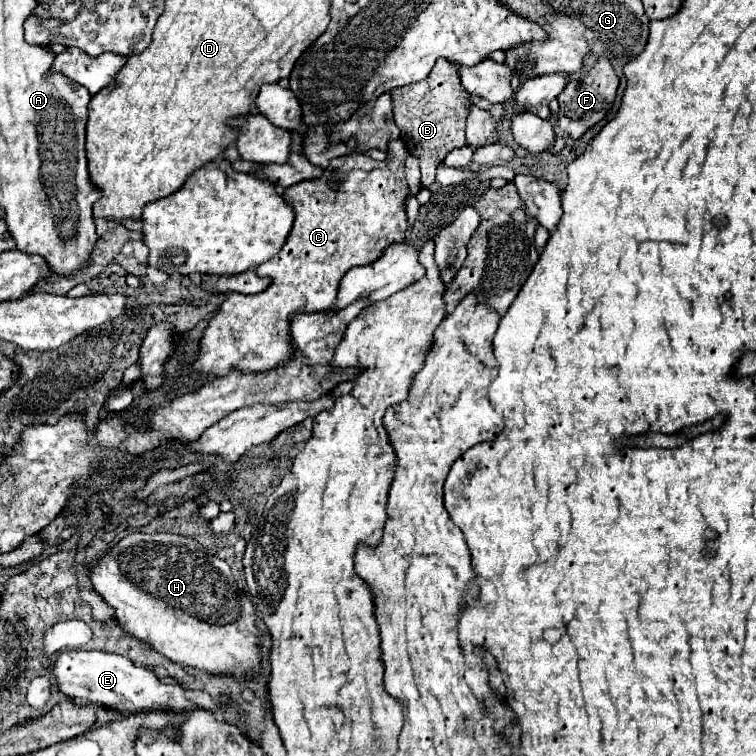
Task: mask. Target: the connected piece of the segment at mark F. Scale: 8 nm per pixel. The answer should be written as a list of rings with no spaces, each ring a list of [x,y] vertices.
[[[599,58],[587,74],[571,76],[569,84],[565,86],[565,92],[561,92],[561,96],[557,98],[561,130],[571,134],[571,138],[575,138],[575,140],[581,138],[589,128],[593,128],[597,122],[601,122],[607,116],[607,112],[611,110],[611,106],[615,102],[617,88],[619,88],[619,76],[615,74],[615,70],[607,58]]]

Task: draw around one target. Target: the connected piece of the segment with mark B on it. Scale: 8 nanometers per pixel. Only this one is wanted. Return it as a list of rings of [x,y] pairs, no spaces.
[[[439,60],[431,74],[409,86],[395,88],[393,96],[393,114],[401,130],[401,138],[407,150],[421,160],[421,182],[431,186],[435,182],[435,170],[443,162],[449,150],[465,146],[465,120],[471,106],[479,104],[479,98],[469,94],[459,80],[455,64],[449,60]]]

